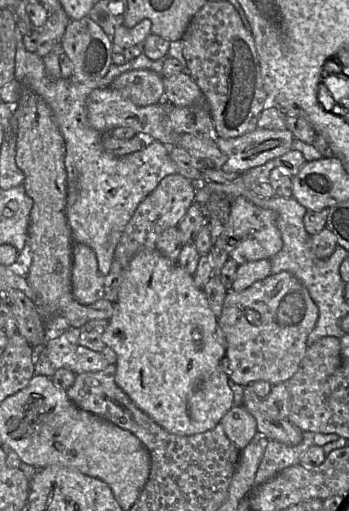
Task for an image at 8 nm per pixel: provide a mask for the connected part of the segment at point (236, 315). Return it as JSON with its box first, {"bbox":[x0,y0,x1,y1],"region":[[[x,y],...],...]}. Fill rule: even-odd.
{"bbox":[218,271,319,387],"region":[[[287,271],[270,274],[240,292],[229,290],[218,318],[226,343],[222,366],[228,378],[243,387],[256,381],[287,382],[306,354],[306,341],[318,316],[319,309],[306,287]]]}

